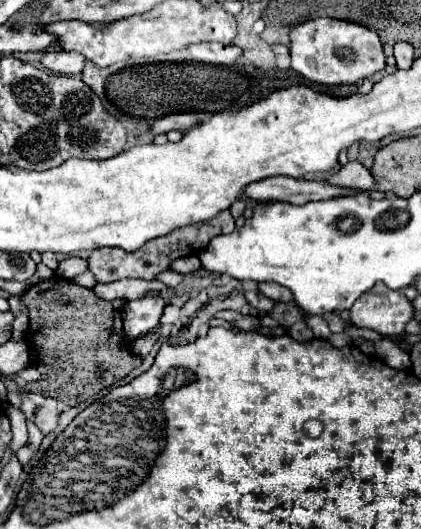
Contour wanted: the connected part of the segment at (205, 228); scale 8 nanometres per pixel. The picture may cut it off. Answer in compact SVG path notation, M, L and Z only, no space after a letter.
M220 211L220 215L212 217L208 223L194 223L190 227L180 227L160 239L150 239L144 247L128 253L120 247L108 247L108 249L96 249L88 255L88 263L90 263L90 271L96 275L96 279L100 283L110 283L110 281L118 281L118 279L126 279L126 277L138 277L138 279L154 279L160 271L168 269L168 265L184 255L194 255L198 251L204 249L204 245L222 233L232 233L234 231L234 217L230 215L230 211Z

